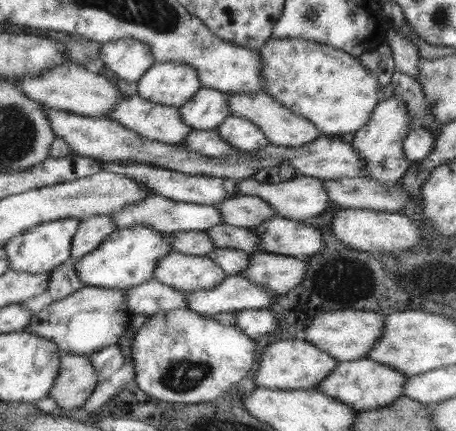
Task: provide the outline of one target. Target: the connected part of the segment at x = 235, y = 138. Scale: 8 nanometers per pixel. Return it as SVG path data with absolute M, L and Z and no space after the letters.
M228 116L216 130L219 130L222 139L242 151L256 151L270 145L266 135L254 122L238 116Z

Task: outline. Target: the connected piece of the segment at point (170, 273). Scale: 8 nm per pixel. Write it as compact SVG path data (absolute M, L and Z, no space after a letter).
M173 251L160 261L152 278L179 291L212 290L227 277L208 255L185 255Z

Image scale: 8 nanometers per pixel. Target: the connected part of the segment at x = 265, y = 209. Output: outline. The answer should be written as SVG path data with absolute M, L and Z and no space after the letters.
M236 195L216 204L216 209L222 211L222 219L232 226L254 229L266 220L272 218L274 207L260 197Z

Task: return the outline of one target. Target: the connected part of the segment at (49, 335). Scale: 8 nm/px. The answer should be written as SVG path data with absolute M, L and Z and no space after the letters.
M84 285L80 290L46 308L34 310L32 322L25 330L30 330L55 344L61 354L90 355L101 348L117 344L121 337L130 332L130 311L126 303L126 291Z

